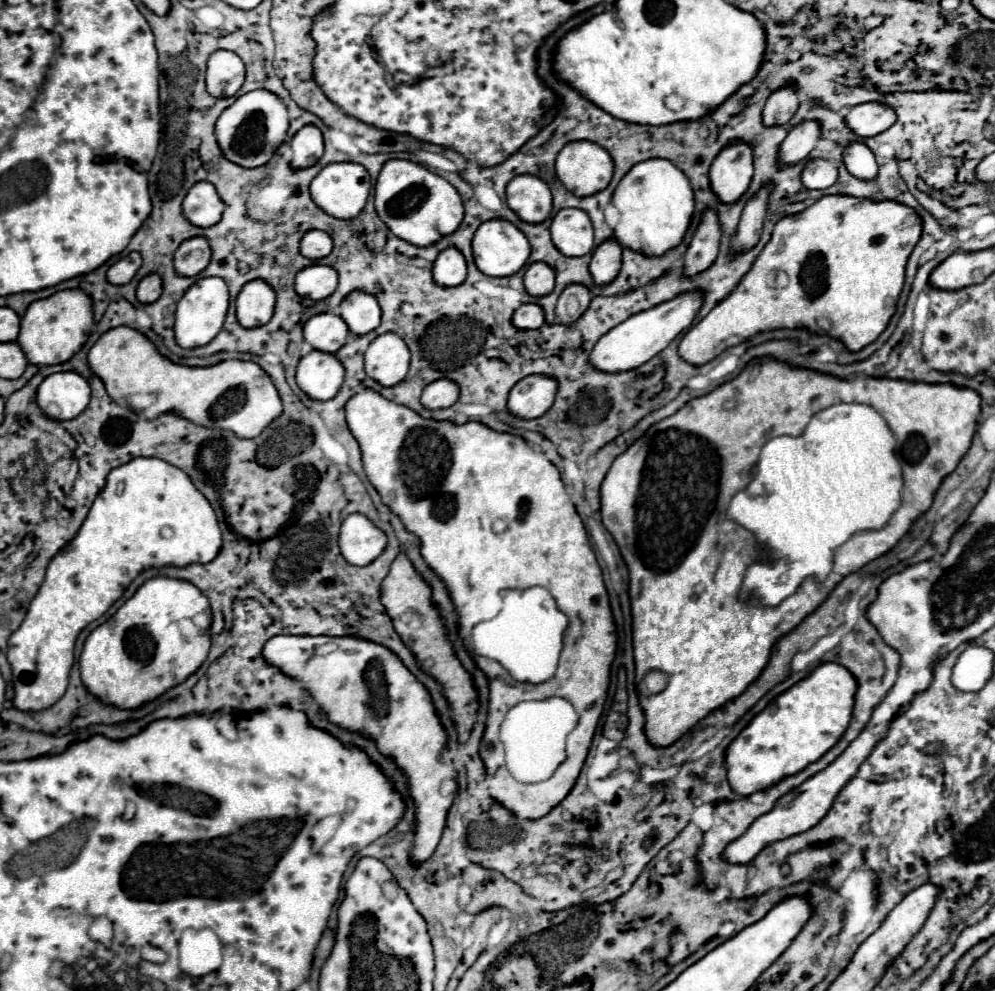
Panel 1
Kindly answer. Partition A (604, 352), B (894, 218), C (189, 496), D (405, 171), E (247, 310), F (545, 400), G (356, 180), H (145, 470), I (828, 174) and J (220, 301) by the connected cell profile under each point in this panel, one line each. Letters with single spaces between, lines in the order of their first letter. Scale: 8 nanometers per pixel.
A
B
C H
D
E
F
G
I
J

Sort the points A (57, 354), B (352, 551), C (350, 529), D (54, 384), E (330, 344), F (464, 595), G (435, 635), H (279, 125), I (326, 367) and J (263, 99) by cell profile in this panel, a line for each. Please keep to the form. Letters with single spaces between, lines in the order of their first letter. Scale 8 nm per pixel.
A
B C
D
E
F
G
H J
I

